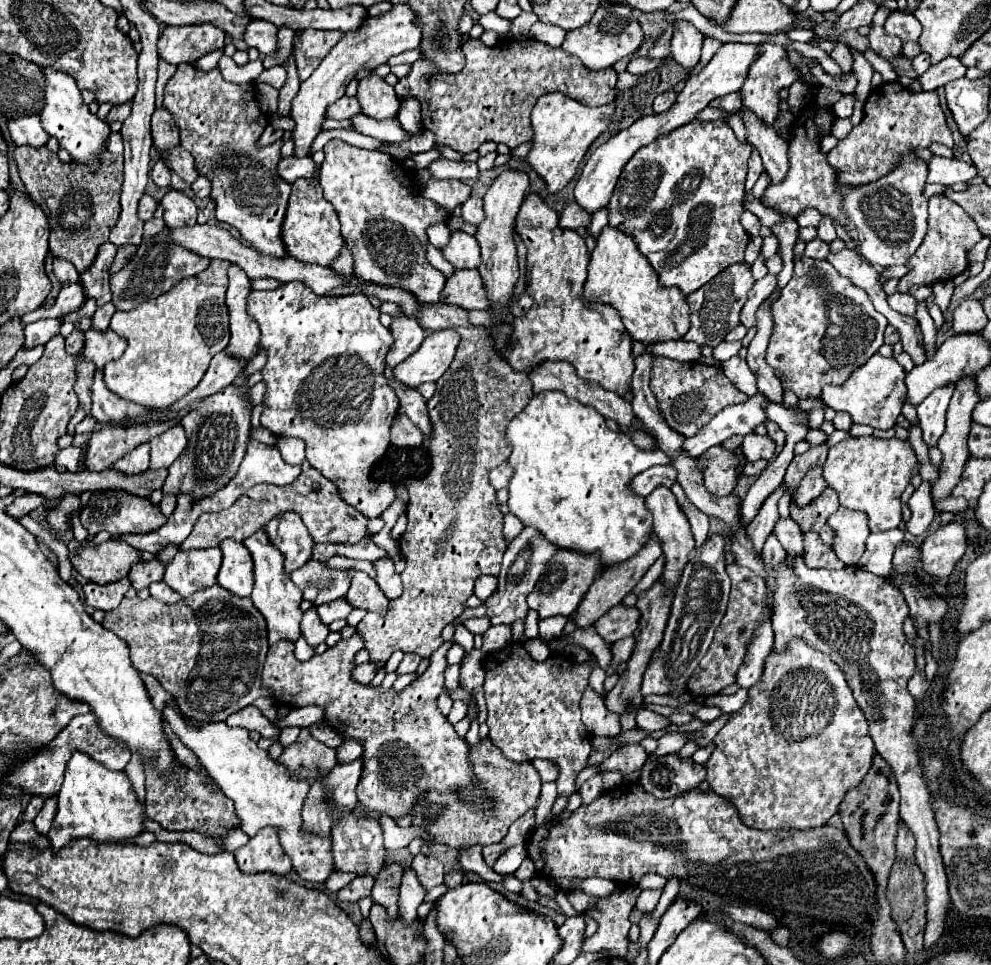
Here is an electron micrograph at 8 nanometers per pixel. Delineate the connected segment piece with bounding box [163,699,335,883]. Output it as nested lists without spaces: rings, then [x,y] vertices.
[[[173,699],[171,703],[165,705],[163,709],[163,717],[165,721],[171,725],[173,733],[181,739],[183,745],[187,745],[197,757],[199,761],[203,761],[201,765],[209,771],[209,775],[219,783],[221,791],[233,799],[235,803],[235,811],[241,819],[241,829],[245,829],[245,833],[249,837],[257,835],[259,829],[271,825],[271,827],[277,827],[279,829],[279,837],[281,837],[281,845],[285,849],[285,853],[291,857],[291,863],[293,863],[293,869],[299,873],[301,879],[305,881],[311,881],[311,883],[325,883],[325,879],[329,877],[329,873],[335,869],[333,867],[333,855],[331,855],[331,841],[329,837],[313,837],[313,835],[303,835],[301,833],[301,807],[303,807],[303,801],[307,797],[307,791],[309,791],[309,783],[307,781],[297,781],[291,773],[287,773],[287,769],[283,765],[279,765],[277,761],[273,761],[267,751],[259,749],[257,743],[253,743],[249,739],[249,731],[247,729],[241,729],[241,727],[229,727],[225,721],[219,721],[219,723],[191,723],[179,709],[177,709],[177,699]]]

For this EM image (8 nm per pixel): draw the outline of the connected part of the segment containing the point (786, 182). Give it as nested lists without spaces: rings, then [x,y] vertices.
[[[809,103],[789,129],[789,171],[779,183],[771,183],[761,203],[783,215],[797,217],[807,207],[821,211],[831,217],[833,223],[841,225],[857,245],[859,253],[871,263],[881,267],[905,265],[907,259],[917,251],[927,233],[927,199],[923,197],[923,185],[927,179],[927,163],[923,159],[905,157],[903,165],[891,171],[887,177],[869,185],[837,185],[837,169],[829,165],[827,155],[821,151],[823,127],[815,123],[819,113],[829,107]]]

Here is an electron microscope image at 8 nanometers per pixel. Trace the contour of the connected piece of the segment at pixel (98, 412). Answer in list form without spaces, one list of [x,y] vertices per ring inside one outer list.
[[[103,371],[95,373],[91,391],[93,391],[93,417],[101,425],[119,425],[123,421],[149,413],[147,407],[141,407],[133,401],[125,401],[123,397],[117,397],[115,393],[111,393],[103,383]]]

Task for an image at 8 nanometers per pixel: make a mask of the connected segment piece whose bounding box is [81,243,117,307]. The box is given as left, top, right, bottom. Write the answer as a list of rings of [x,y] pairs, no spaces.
[[[103,243],[101,251],[97,253],[97,261],[93,263],[93,269],[87,269],[81,275],[81,281],[83,281],[83,287],[87,291],[87,297],[95,299],[97,307],[111,301],[109,269],[111,269],[111,263],[113,263],[115,255],[117,255],[117,247],[113,243]]]

